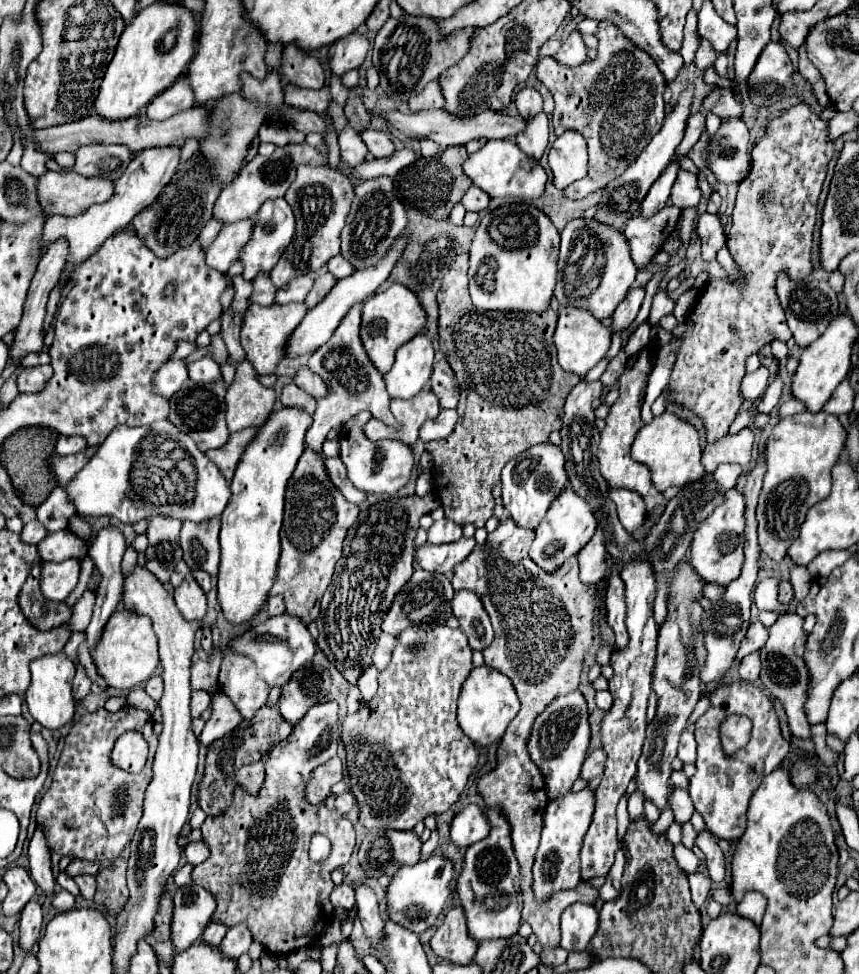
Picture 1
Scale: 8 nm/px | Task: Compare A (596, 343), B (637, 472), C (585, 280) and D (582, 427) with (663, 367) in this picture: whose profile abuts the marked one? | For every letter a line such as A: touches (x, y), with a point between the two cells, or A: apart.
A: apart
B: touches (648, 379)
C: apart
D: apart

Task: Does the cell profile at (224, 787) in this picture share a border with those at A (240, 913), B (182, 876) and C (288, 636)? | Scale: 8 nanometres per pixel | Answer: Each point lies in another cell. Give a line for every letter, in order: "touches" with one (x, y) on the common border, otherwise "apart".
A: touches (262, 784)
B: apart
C: touches (255, 713)

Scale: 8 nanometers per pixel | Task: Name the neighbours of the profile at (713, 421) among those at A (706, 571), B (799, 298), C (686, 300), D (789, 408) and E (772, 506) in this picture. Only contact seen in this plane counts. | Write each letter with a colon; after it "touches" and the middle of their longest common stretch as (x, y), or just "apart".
A: apart
B: touches (779, 299)
C: touches (693, 307)
D: apart
E: apart

